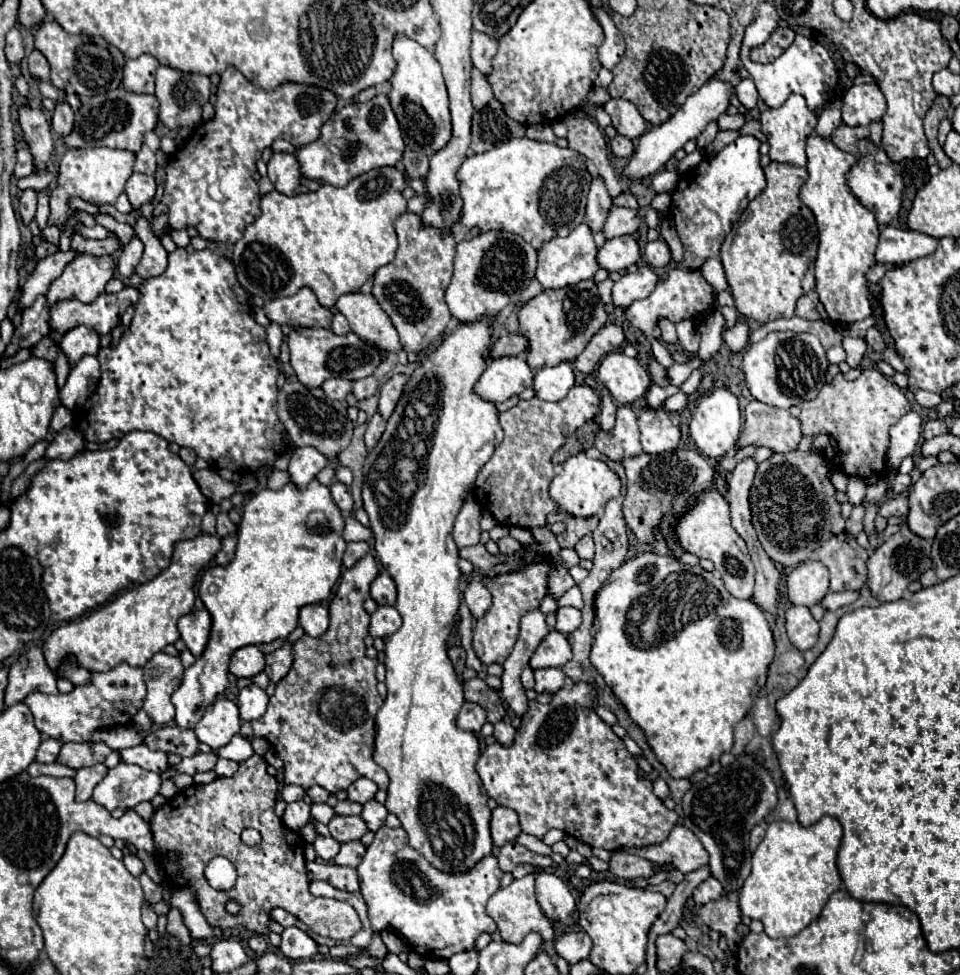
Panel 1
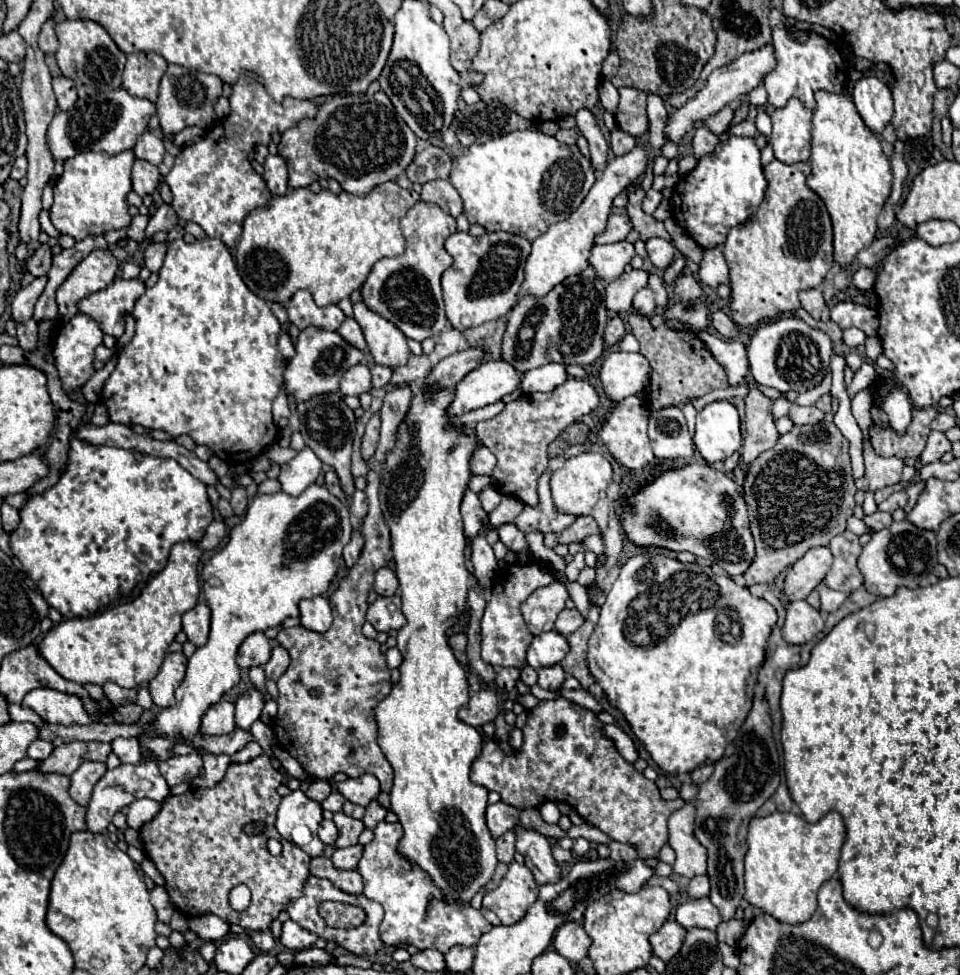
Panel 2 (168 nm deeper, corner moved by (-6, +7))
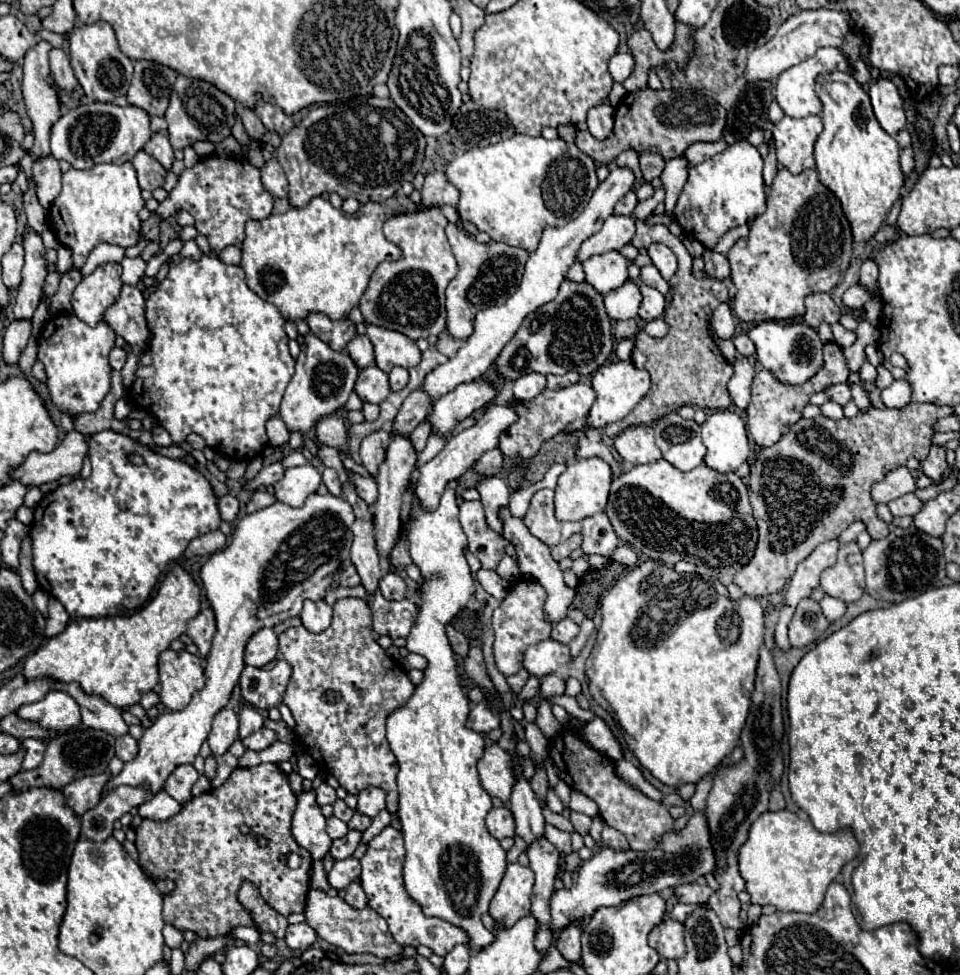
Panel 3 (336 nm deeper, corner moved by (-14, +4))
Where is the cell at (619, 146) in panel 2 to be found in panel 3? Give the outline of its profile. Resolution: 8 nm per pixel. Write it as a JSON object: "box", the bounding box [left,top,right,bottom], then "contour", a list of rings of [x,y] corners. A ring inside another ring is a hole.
{"box":[616,149,642,179],"contour":[[[626,149],[626,151],[622,151],[622,153],[618,155],[618,159],[616,159],[616,165],[618,165],[618,167],[628,167],[628,169],[632,169],[632,171],[636,173],[638,179],[642,177],[640,167],[638,167],[638,153],[636,153],[634,149]]]}

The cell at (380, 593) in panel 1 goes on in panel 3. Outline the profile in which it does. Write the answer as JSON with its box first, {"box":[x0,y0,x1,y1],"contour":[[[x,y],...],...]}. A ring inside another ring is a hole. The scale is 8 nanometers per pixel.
{"box":[380,573,406,601],"contour":[[[386,573],[380,581],[380,591],[386,599],[390,601],[398,601],[404,597],[406,593],[406,583],[398,573]]]}

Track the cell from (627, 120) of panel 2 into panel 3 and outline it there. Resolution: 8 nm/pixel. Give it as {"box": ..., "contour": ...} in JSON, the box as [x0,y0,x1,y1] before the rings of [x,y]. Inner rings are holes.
{"box":[574,87,728,165],"contour":[[[646,87],[628,93],[620,101],[614,115],[614,131],[608,139],[596,141],[588,131],[578,131],[574,143],[580,151],[604,165],[612,163],[628,147],[636,153],[658,153],[666,161],[670,161],[674,157],[680,157],[696,141],[718,141],[726,125],[726,113],[728,111],[722,105],[718,105],[712,97],[694,89],[652,91],[650,87]]]}

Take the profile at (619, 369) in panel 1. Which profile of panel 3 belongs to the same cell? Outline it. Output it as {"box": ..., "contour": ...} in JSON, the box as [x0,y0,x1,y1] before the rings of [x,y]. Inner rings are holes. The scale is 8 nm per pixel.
{"box":[588,361,650,427],"contour":[[[614,361],[602,365],[596,375],[592,377],[592,387],[598,395],[592,411],[588,413],[588,427],[606,427],[608,423],[624,419],[636,403],[648,393],[650,389],[650,373],[646,369],[634,367],[632,361]]]}

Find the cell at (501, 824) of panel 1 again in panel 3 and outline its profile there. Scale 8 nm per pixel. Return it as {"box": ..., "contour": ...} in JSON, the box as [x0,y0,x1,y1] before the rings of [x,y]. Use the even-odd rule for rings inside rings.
{"box":[486,807,514,839],"contour":[[[492,807],[486,817],[486,827],[492,833],[492,837],[506,839],[514,837],[514,817],[510,815],[508,807]]]}

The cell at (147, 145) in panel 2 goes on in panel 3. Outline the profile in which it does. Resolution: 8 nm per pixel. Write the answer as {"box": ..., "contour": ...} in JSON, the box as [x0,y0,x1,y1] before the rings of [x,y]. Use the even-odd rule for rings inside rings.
{"box":[144,133,174,169],"contour":[[[154,133],[150,137],[150,141],[144,145],[144,151],[150,153],[162,167],[166,167],[166,169],[172,167],[172,161],[174,161],[172,145],[170,145],[168,137],[164,137],[162,133]]]}

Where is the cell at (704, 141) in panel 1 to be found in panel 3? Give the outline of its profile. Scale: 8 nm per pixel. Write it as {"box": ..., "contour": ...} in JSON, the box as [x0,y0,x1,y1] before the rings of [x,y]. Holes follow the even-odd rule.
{"box":[686,141,728,165],"contour":[[[698,141],[698,143],[694,143],[694,145],[690,145],[690,147],[686,149],[686,159],[688,159],[690,165],[698,165],[698,163],[710,159],[712,155],[722,153],[726,147],[728,147],[726,141],[714,141],[714,143]]]}

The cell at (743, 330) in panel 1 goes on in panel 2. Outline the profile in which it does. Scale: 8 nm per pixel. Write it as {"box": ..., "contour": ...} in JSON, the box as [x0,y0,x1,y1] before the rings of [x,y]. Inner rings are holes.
{"box":[712,340,748,386],"contour":[[[726,340],[712,352],[712,356],[724,366],[730,386],[746,382],[744,378],[748,376],[748,360],[746,360],[746,348],[740,342]]]}

